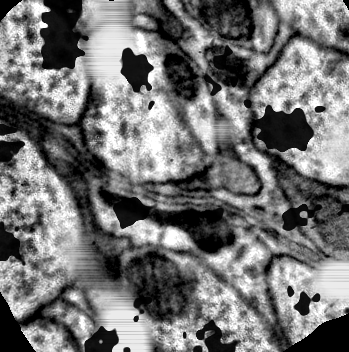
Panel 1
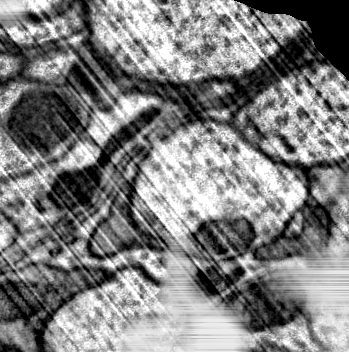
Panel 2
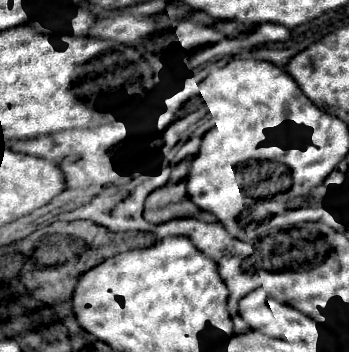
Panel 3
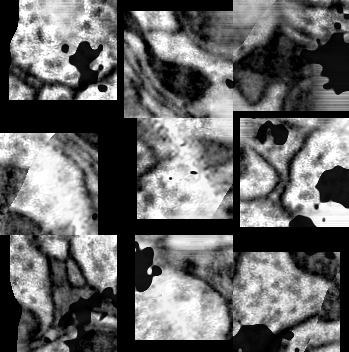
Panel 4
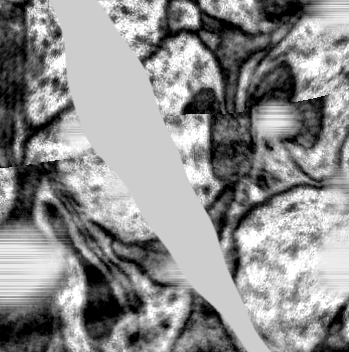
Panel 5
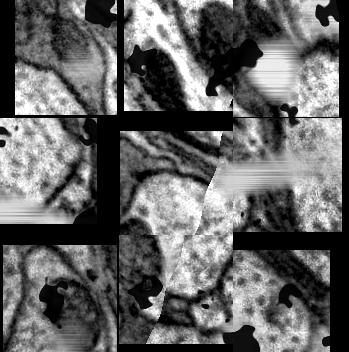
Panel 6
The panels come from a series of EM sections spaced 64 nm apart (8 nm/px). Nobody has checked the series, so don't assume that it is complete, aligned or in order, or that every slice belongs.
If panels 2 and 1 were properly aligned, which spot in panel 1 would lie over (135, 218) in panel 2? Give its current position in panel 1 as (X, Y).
(211, 165)

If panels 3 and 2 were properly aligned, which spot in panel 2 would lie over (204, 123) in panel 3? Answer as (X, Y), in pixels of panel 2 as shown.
(134, 152)

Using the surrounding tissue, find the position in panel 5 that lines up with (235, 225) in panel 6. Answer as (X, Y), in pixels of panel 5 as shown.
(48, 137)

